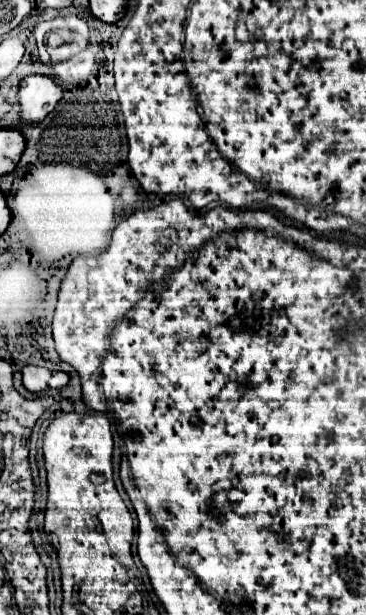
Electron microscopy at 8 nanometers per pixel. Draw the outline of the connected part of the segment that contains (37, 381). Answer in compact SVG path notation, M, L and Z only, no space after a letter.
M23 367L23 385L29 391L35 391L35 393L45 391L49 377L51 377L49 369L43 369L43 367Z

